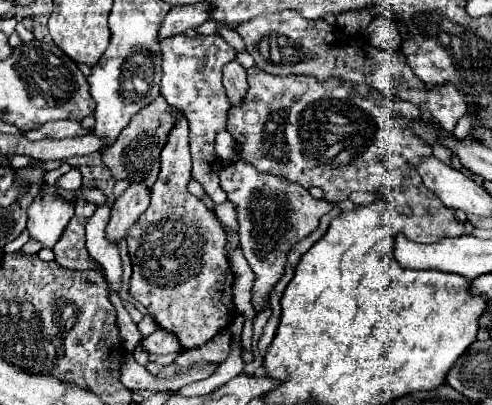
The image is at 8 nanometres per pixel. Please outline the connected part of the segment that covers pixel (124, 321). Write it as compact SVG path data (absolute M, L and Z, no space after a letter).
M109 288L109 298L111 298L111 304L113 304L115 310L117 310L117 326L119 326L119 334L121 334L121 340L123 340L123 344L125 344L125 350L133 352L133 348L137 346L137 342L141 340L141 334L139 334L139 330L137 330L137 324L131 320L129 312L125 310L119 294L113 292L111 288Z

